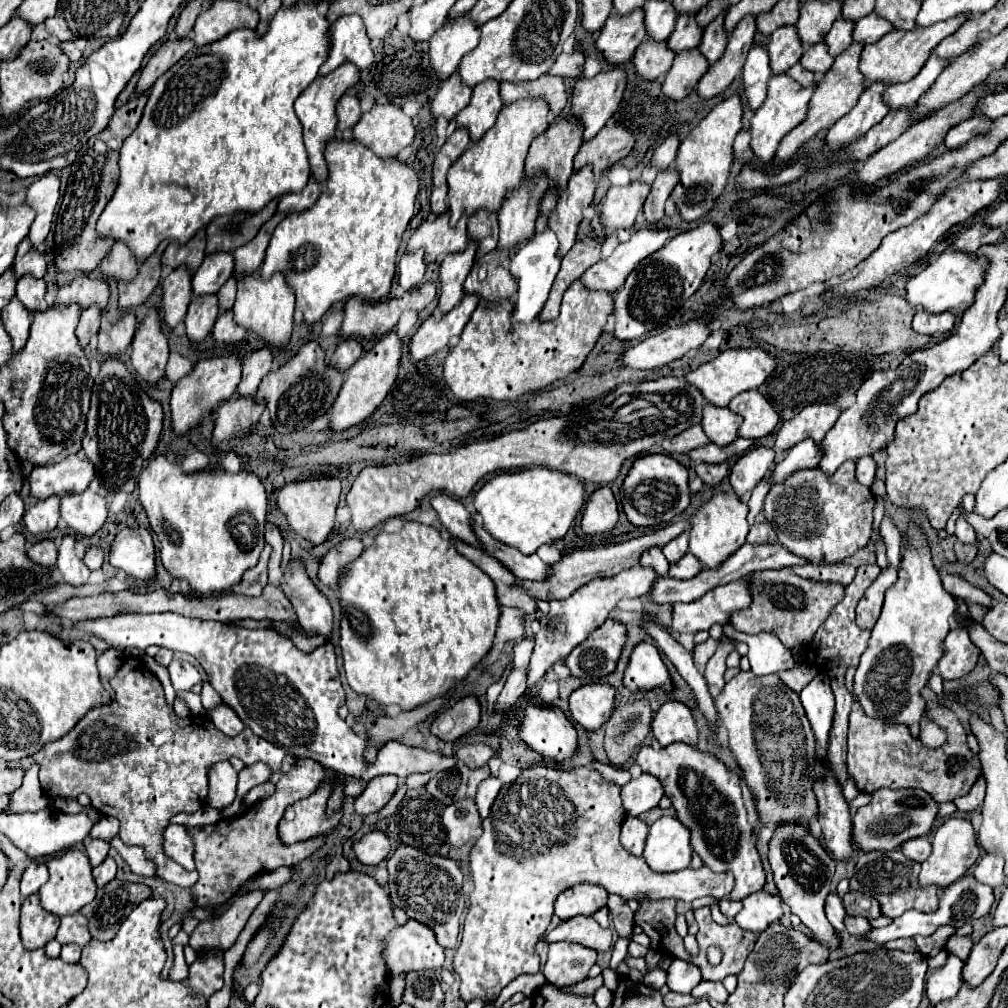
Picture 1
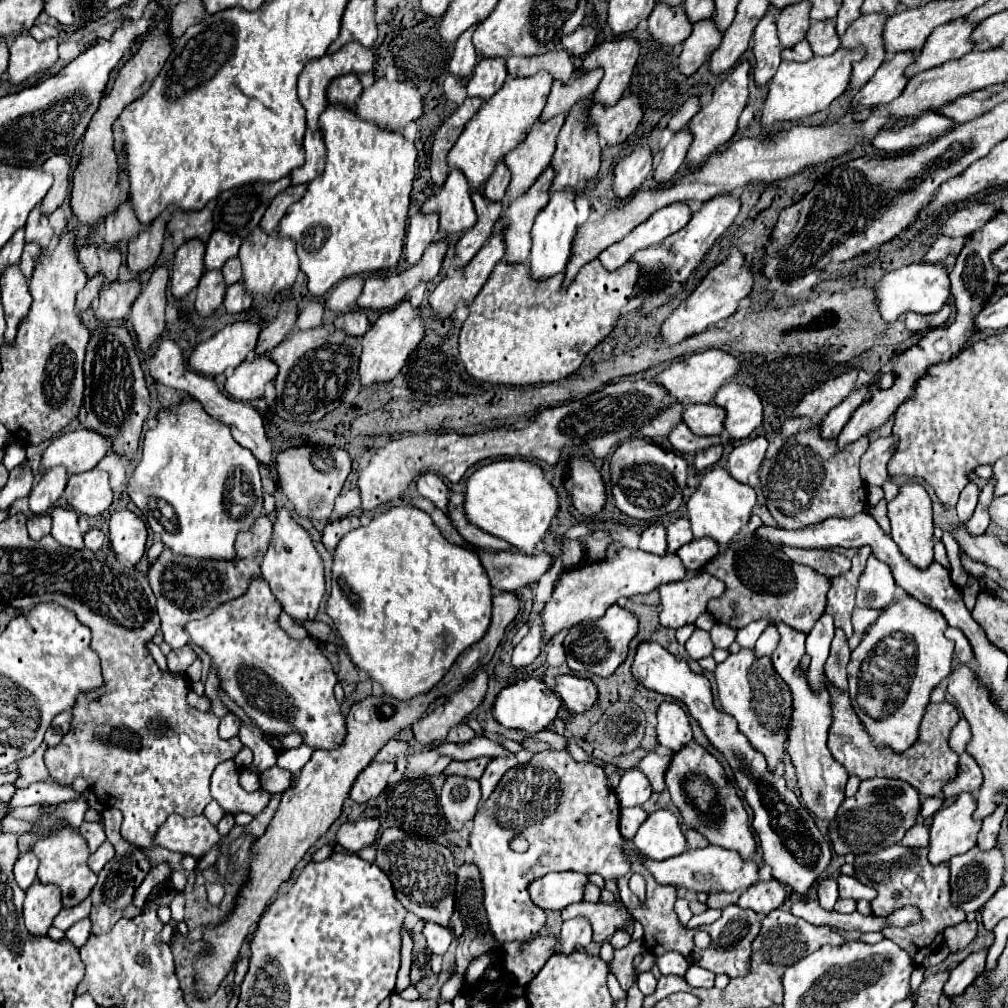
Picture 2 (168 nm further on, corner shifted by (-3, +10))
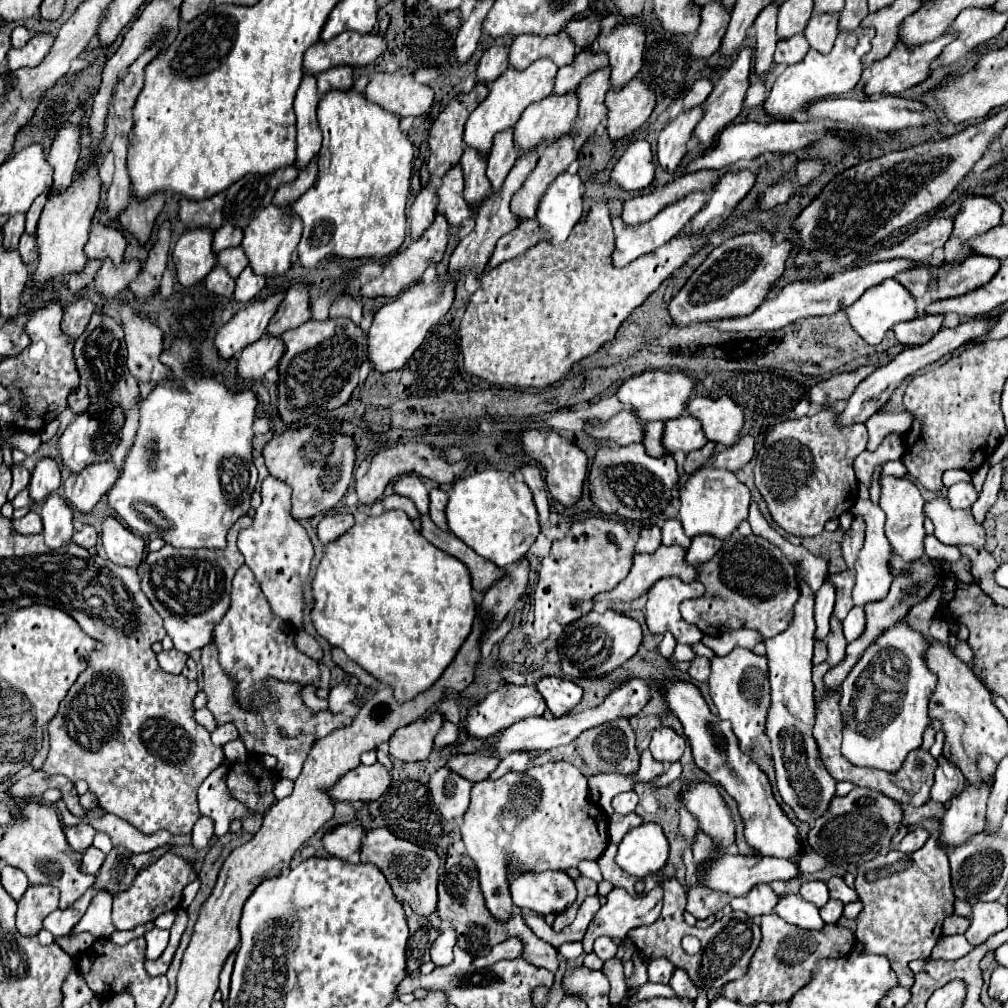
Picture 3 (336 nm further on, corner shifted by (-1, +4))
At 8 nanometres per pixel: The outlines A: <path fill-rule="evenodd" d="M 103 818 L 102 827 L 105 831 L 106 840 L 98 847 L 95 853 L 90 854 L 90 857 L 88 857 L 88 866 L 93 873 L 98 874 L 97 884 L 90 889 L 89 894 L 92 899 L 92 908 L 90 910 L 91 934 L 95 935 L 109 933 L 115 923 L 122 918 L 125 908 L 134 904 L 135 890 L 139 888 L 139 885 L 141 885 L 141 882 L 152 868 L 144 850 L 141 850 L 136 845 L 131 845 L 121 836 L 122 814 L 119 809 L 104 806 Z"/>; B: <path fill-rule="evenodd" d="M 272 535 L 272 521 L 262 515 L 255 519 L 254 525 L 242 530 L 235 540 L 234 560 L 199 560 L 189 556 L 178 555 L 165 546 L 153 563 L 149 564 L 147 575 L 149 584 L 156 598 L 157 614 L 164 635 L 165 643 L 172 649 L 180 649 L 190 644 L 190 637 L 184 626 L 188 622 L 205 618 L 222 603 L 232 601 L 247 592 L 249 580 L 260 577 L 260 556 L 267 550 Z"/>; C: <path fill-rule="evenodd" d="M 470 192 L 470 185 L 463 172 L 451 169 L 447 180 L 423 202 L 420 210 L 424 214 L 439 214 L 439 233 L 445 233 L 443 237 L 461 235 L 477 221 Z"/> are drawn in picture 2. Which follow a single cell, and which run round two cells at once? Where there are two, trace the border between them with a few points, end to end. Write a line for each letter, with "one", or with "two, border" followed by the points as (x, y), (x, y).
A: two, border (106, 839), (114, 849), (114, 855), (100, 869), (98, 874)
B: one
C: one

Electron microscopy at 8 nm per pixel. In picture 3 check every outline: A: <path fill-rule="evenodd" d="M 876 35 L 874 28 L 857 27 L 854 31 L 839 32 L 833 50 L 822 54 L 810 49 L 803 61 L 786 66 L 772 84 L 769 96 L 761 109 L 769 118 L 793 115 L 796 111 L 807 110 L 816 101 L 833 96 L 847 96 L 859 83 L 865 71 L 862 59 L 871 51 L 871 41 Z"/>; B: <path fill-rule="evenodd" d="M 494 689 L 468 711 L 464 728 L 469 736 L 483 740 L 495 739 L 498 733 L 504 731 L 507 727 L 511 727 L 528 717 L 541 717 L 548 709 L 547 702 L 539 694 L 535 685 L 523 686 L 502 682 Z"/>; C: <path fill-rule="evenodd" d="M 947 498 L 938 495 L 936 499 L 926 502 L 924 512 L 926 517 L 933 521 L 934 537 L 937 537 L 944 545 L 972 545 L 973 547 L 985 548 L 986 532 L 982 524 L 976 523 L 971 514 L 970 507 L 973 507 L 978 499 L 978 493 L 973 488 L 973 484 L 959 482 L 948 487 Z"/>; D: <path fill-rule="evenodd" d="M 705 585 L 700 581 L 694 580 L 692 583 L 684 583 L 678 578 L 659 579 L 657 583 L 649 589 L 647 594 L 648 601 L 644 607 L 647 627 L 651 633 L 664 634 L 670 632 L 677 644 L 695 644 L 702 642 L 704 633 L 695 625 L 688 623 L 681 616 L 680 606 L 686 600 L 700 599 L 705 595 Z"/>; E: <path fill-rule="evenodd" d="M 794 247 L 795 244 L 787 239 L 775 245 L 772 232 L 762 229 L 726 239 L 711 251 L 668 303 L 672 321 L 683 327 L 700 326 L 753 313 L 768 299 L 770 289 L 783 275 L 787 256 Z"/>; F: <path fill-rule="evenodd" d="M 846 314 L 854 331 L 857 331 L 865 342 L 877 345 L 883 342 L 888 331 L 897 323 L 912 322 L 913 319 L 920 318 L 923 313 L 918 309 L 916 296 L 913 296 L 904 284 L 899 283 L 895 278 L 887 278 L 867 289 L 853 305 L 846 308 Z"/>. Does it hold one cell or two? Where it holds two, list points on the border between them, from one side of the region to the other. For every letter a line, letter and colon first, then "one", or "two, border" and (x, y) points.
A: one
B: one
C: two, border (946, 499), (952, 508), (969, 510)
D: one
E: one
F: one

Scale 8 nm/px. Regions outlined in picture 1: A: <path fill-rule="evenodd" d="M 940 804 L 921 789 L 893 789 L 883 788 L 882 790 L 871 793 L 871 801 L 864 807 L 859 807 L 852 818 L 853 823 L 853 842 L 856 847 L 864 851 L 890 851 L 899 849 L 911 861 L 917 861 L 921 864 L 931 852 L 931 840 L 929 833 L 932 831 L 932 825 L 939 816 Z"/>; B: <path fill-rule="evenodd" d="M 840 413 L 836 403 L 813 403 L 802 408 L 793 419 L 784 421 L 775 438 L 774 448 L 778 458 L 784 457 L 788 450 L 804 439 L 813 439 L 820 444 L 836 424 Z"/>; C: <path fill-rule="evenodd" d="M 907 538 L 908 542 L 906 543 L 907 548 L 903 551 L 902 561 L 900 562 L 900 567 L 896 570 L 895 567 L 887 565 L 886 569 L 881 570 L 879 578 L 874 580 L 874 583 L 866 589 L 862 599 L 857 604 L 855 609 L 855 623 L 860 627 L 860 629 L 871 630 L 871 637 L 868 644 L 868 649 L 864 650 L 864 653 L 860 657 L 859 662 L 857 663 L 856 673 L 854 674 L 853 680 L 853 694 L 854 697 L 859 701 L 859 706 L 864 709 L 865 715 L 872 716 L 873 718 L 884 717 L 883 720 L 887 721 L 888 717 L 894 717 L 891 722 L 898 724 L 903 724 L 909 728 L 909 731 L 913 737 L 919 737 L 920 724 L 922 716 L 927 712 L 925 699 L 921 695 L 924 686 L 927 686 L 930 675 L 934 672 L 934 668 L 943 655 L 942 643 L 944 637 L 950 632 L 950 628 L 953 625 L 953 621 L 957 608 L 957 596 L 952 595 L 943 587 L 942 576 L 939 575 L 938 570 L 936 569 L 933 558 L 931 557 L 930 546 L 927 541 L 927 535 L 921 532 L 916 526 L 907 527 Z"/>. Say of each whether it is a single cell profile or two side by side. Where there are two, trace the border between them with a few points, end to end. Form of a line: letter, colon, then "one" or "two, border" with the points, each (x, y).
A: two, border (928, 836), (915, 836), (904, 841), (897, 848)
B: one
C: two, border (897, 570), (895, 582), (885, 592), (880, 614), (871, 630)

